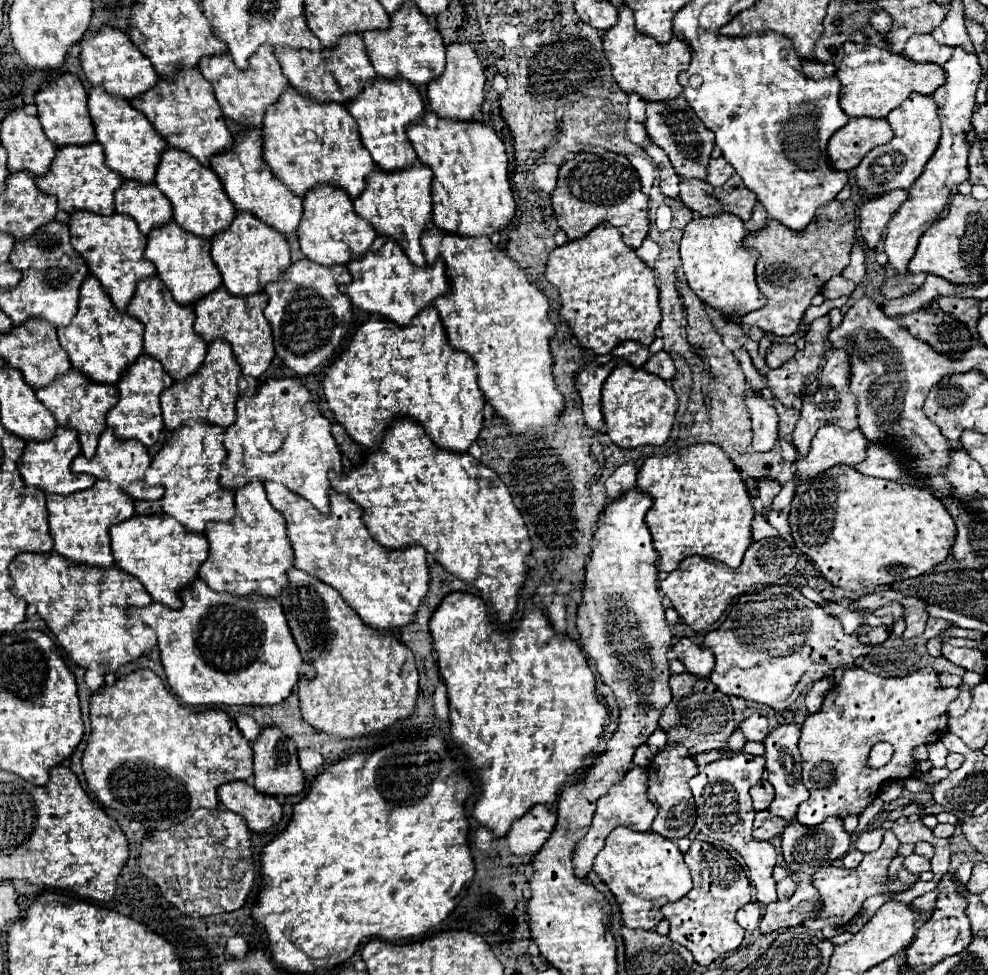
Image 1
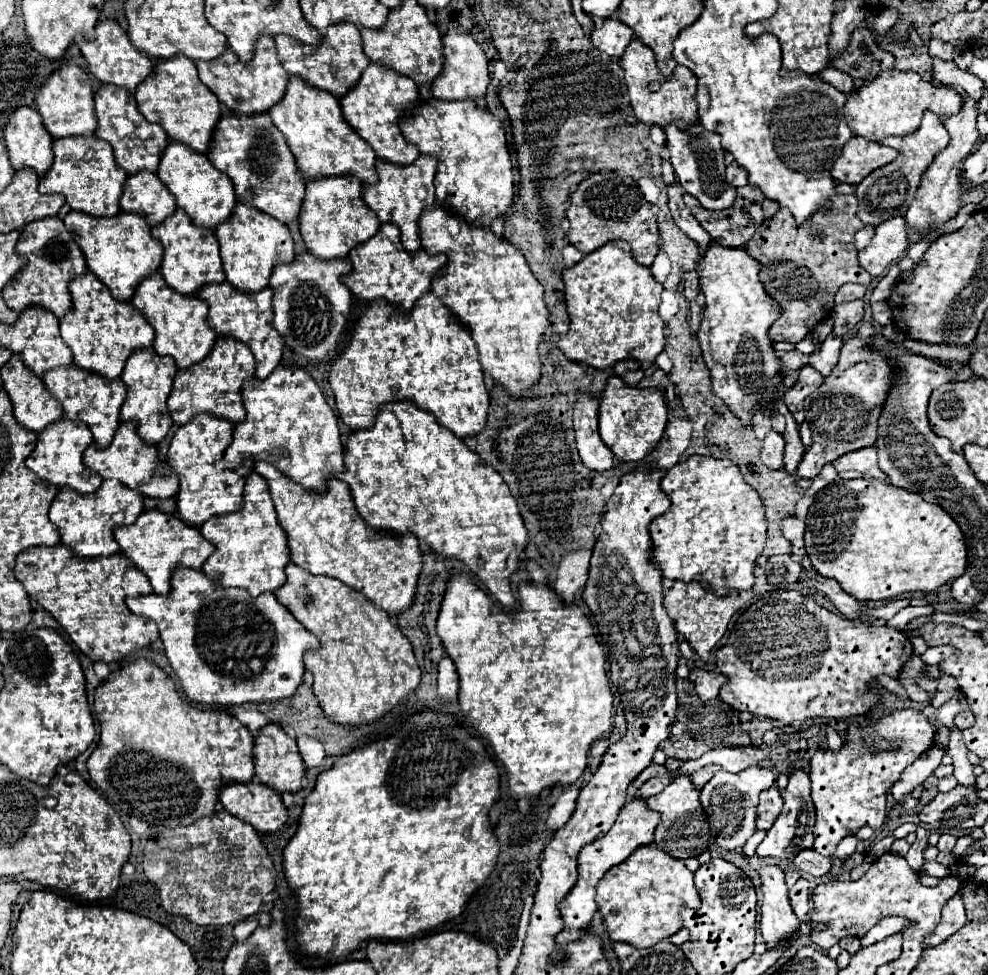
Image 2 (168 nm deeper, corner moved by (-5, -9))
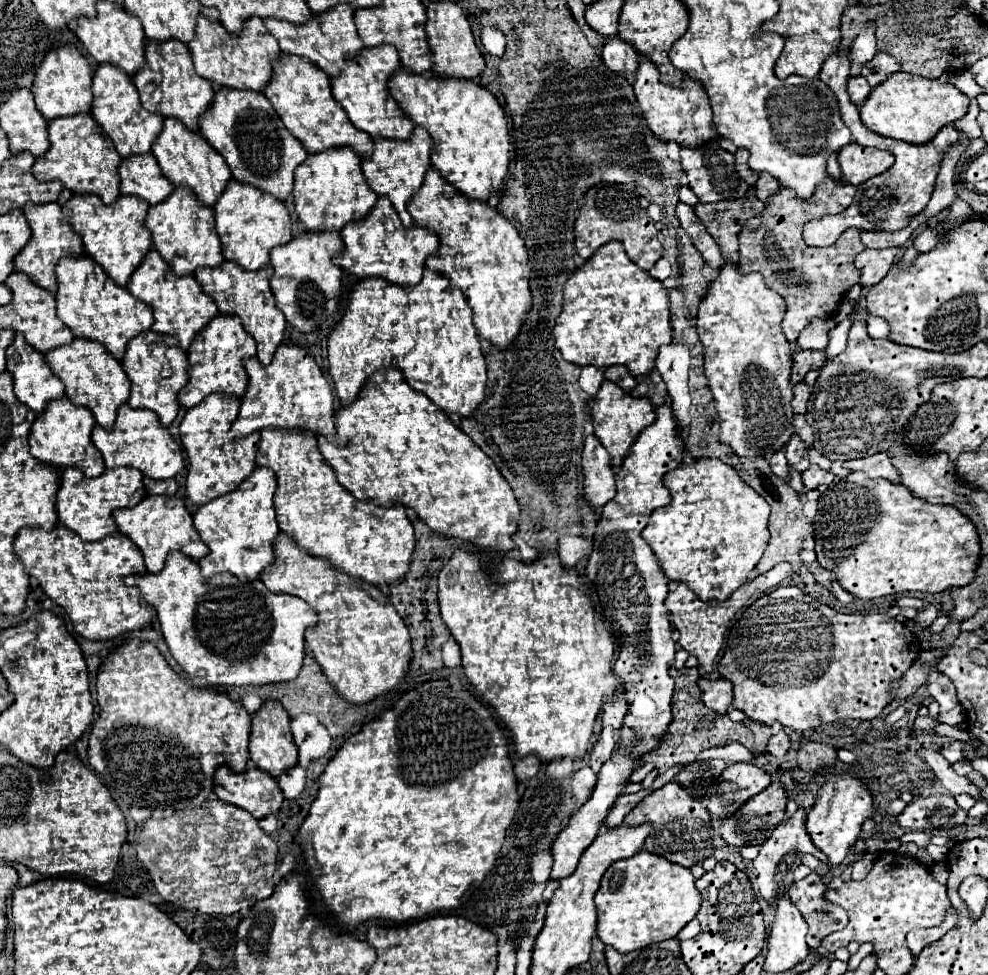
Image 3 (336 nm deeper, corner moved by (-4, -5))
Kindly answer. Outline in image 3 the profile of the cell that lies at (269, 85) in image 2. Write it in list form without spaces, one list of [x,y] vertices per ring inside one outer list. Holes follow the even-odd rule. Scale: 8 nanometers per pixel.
[[[206,17],[198,19],[196,29],[198,33],[188,43],[188,49],[194,59],[196,71],[204,79],[220,87],[232,87],[242,91],[264,91],[268,87],[274,71],[274,61],[280,61],[280,47],[278,41],[268,33],[260,17],[250,17],[240,37],[232,37],[230,33],[226,33],[226,29],[222,29],[220,23],[214,23]]]

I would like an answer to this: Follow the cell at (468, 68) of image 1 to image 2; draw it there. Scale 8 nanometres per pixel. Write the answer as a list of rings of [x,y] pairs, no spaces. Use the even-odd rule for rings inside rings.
[[[449,29],[443,35],[443,71],[433,81],[433,97],[443,101],[459,101],[459,99],[475,99],[481,101],[485,97],[489,85],[489,71],[487,71],[487,57],[483,49],[473,41],[473,37],[465,29]]]

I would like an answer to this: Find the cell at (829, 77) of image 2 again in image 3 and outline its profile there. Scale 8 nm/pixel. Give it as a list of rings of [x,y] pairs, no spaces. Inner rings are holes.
[[[858,75],[858,77],[848,77],[848,95],[852,103],[862,103],[870,93],[870,85],[868,81]]]

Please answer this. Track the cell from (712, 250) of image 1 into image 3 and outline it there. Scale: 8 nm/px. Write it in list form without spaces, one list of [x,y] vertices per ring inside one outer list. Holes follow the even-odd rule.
[[[726,263],[720,267],[720,275],[710,283],[710,289],[698,309],[696,331],[700,343],[704,345],[704,373],[708,379],[708,387],[714,395],[716,411],[720,415],[720,441],[730,445],[740,457],[768,455],[772,451],[778,451],[794,433],[790,407],[790,367],[794,349],[780,329],[784,311],[786,303],[778,293],[764,285],[762,275],[742,275],[738,263]]]

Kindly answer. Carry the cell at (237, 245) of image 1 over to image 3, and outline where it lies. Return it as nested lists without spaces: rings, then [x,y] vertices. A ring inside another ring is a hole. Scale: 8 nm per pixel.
[[[230,181],[222,197],[214,205],[216,213],[216,231],[222,241],[222,253],[226,261],[240,265],[246,271],[258,271],[270,263],[270,249],[284,245],[292,239],[290,235],[290,215],[282,201],[270,193],[262,193],[252,185],[242,185]]]

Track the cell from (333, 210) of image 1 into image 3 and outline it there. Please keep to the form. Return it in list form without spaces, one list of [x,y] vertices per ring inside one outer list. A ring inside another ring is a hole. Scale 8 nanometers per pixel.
[[[326,149],[322,153],[308,155],[304,163],[296,169],[292,195],[300,223],[306,227],[306,231],[312,233],[340,233],[344,225],[364,219],[378,201],[376,193],[372,193],[366,185],[360,167],[360,157],[356,157],[352,149]]]

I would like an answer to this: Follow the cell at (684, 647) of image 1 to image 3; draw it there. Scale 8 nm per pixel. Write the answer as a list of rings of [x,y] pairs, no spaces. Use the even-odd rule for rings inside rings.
[[[700,679],[698,681],[700,695],[706,707],[714,709],[716,713],[726,713],[730,711],[728,707],[732,705],[732,683],[726,679]]]

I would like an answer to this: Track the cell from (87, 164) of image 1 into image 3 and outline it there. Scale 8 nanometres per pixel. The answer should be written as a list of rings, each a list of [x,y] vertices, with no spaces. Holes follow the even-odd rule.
[[[74,115],[74,117],[60,117],[58,121],[50,121],[48,135],[52,145],[46,151],[46,155],[36,159],[32,167],[32,175],[40,183],[58,179],[74,195],[96,193],[106,205],[118,199],[120,195],[118,167],[122,163],[122,157],[114,149],[114,143],[106,135],[102,135],[102,129],[96,125],[92,115]]]

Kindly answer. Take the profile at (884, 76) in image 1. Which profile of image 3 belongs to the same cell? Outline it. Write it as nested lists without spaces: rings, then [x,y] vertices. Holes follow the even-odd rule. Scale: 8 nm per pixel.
[[[900,71],[892,73],[884,83],[876,85],[866,101],[858,105],[858,109],[862,123],[870,131],[908,143],[924,143],[930,141],[940,127],[960,119],[968,111],[968,103],[970,99],[952,83],[938,83],[936,79]]]

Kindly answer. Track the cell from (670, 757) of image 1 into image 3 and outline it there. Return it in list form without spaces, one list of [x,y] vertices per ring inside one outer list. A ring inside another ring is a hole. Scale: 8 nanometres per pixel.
[[[670,781],[662,789],[656,789],[650,795],[646,795],[636,805],[636,809],[626,815],[624,825],[640,825],[644,821],[652,823],[652,833],[644,843],[644,849],[648,849],[650,853],[662,855],[668,861],[678,863],[682,867],[692,867],[694,863],[700,863],[706,857],[714,855],[714,845],[712,845],[714,829],[712,829],[710,813],[698,799],[690,797],[688,791],[678,781]]]

